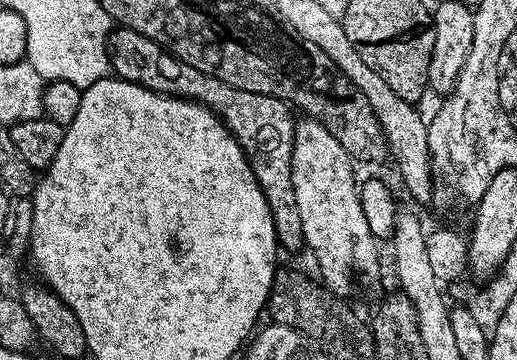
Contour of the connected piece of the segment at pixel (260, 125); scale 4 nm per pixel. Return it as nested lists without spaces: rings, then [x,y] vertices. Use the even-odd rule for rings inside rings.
[[[116,27],[108,35],[108,66],[117,79],[142,85],[159,95],[173,95],[176,99],[190,99],[202,103],[220,116],[220,122],[231,131],[238,145],[250,156],[252,172],[270,205],[274,217],[276,242],[281,248],[296,251],[304,243],[302,217],[298,217],[298,201],[294,201],[292,180],[292,146],[294,145],[293,108],[278,97],[266,97],[262,93],[246,93],[186,65],[186,61],[172,54],[171,50],[129,27]]]

